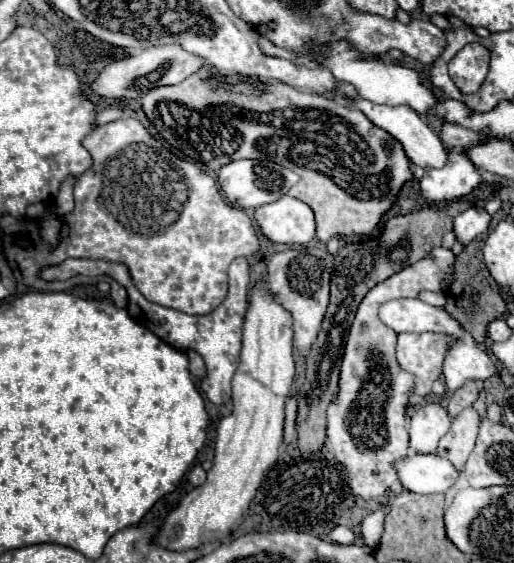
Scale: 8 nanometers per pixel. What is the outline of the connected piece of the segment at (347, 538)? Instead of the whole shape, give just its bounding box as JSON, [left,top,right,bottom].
[329,526,355,544]

